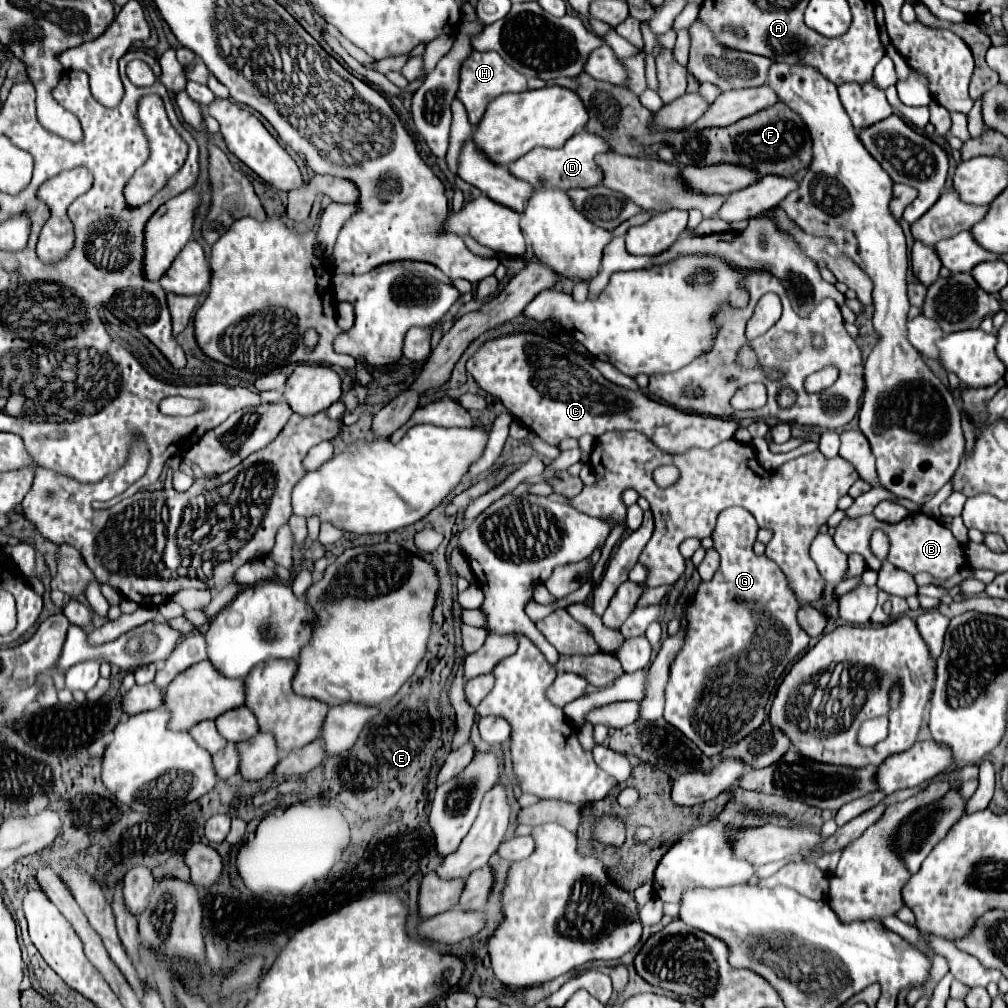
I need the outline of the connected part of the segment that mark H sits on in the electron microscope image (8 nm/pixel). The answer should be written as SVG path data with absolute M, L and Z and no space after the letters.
M473 51L466 62L462 64L460 70L460 88L456 98L466 106L468 110L468 118L470 124L476 126L480 122L480 118L484 116L488 104L498 98L500 94L508 94L508 92L524 92L528 90L526 86L526 76L522 76L520 72L516 72L514 68L510 68L496 52L478 52Z

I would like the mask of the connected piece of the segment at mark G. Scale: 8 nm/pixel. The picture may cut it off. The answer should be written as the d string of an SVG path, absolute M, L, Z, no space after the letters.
M726 508L724 512L720 512L718 516L718 522L716 522L716 528L714 528L714 534L712 534L712 540L714 540L714 548L718 554L720 554L720 568L716 570L716 576L712 576L712 580L708 582L700 582L698 589L695 593L694 600L688 609L688 630L687 639L684 648L680 650L680 654L676 656L672 668L670 668L670 680L668 680L668 686L666 686L666 708L664 708L664 720L668 724L672 724L674 728L678 728L686 738L690 738L706 756L710 758L716 758L724 748L730 748L734 744L738 744L742 738L746 738L750 732L754 732L764 720L766 720L766 704L772 696L772 692L776 690L776 686L782 682L782 674L786 672L788 664L808 648L808 634L800 628L798 620L796 620L796 612L800 608L800 602L796 600L796 594L792 592L790 584L788 584L788 578L780 572L778 564L768 560L768 556L758 556L754 554L752 550L752 544L756 540L756 532L758 532L758 524L754 520L754 516L744 510L744 508Z

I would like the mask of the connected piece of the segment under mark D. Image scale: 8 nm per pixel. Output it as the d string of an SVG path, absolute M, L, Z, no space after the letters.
M586 130L572 136L562 148L532 148L522 158L514 160L508 170L512 170L512 176L520 176L520 180L528 180L530 184L544 184L554 186L560 190L570 188L590 188L602 182L602 170L596 166L594 156L600 152L608 152L610 146L596 134L590 134Z

